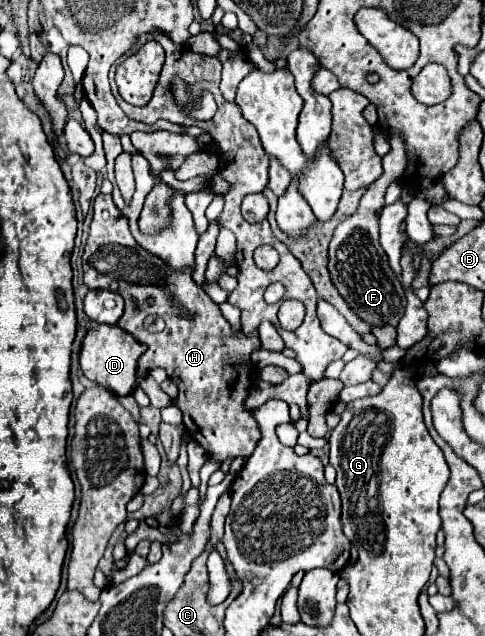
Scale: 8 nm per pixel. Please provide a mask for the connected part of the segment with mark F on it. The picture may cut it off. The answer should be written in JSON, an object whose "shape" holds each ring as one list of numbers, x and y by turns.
{"shape":[[394,135,394,139,390,139,390,153,384,155,382,165,384,165,382,177,376,179,366,189,366,193,358,205,358,211,336,227,334,237,330,241,330,251,328,251,330,253,328,269,330,269,332,281,338,287,340,295,350,303,350,307,364,321,368,321,370,325,386,325,386,323,396,325,406,309,406,293,404,293,400,281,396,279,396,273,392,271,388,257,378,241,378,213,384,207,386,187,392,181,398,181,406,169,406,153,404,153,402,139,398,135]]}

